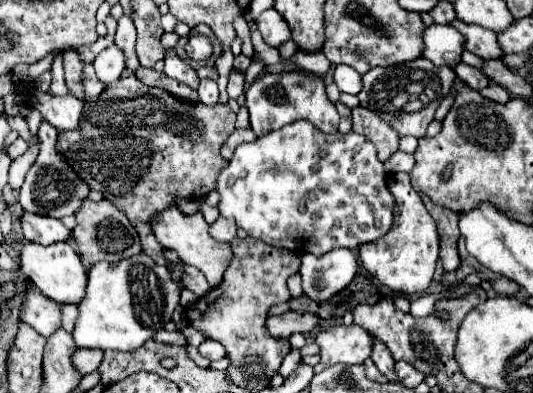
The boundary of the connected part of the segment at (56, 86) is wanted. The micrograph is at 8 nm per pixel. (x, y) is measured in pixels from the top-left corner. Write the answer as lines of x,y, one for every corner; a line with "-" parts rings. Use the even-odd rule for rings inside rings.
59,54
59,56
53,60
51,72
53,72
53,82
51,82
49,92
51,92
51,94
65,96
65,94
67,94
67,84
65,84
65,76
63,76
63,54

